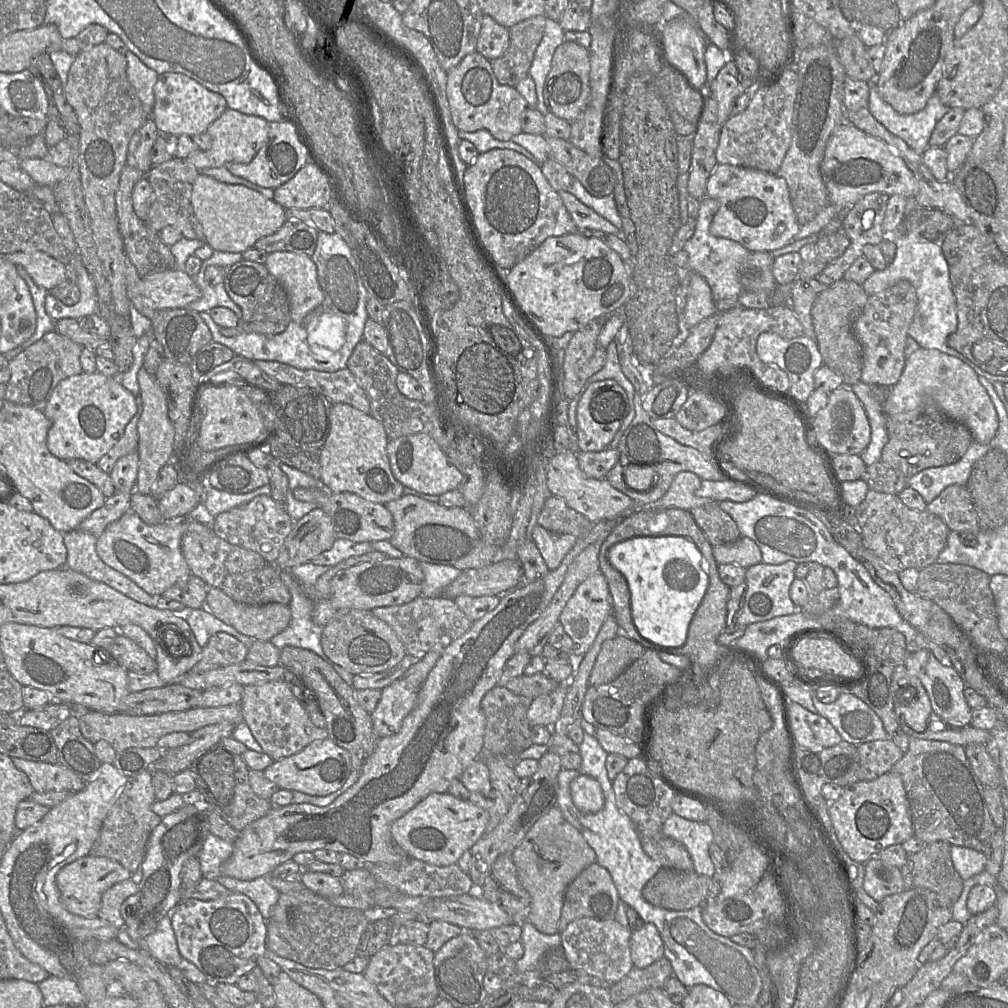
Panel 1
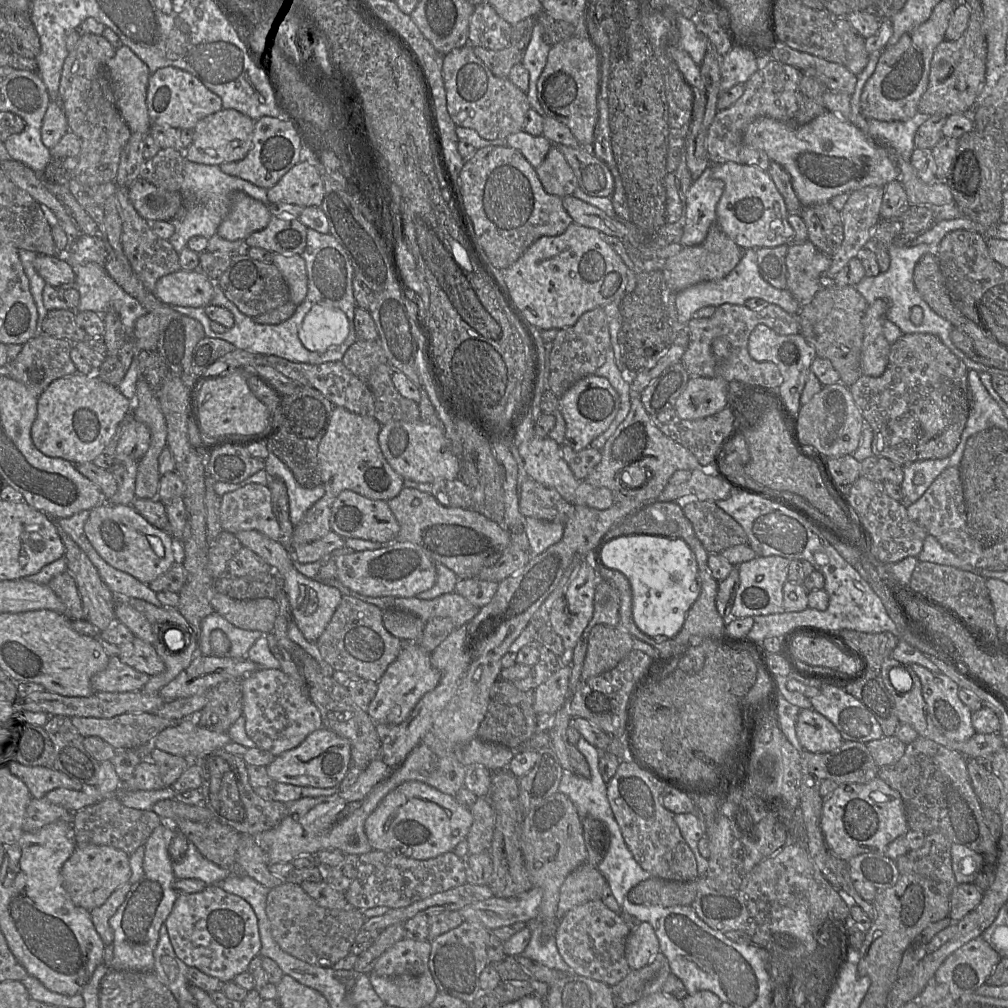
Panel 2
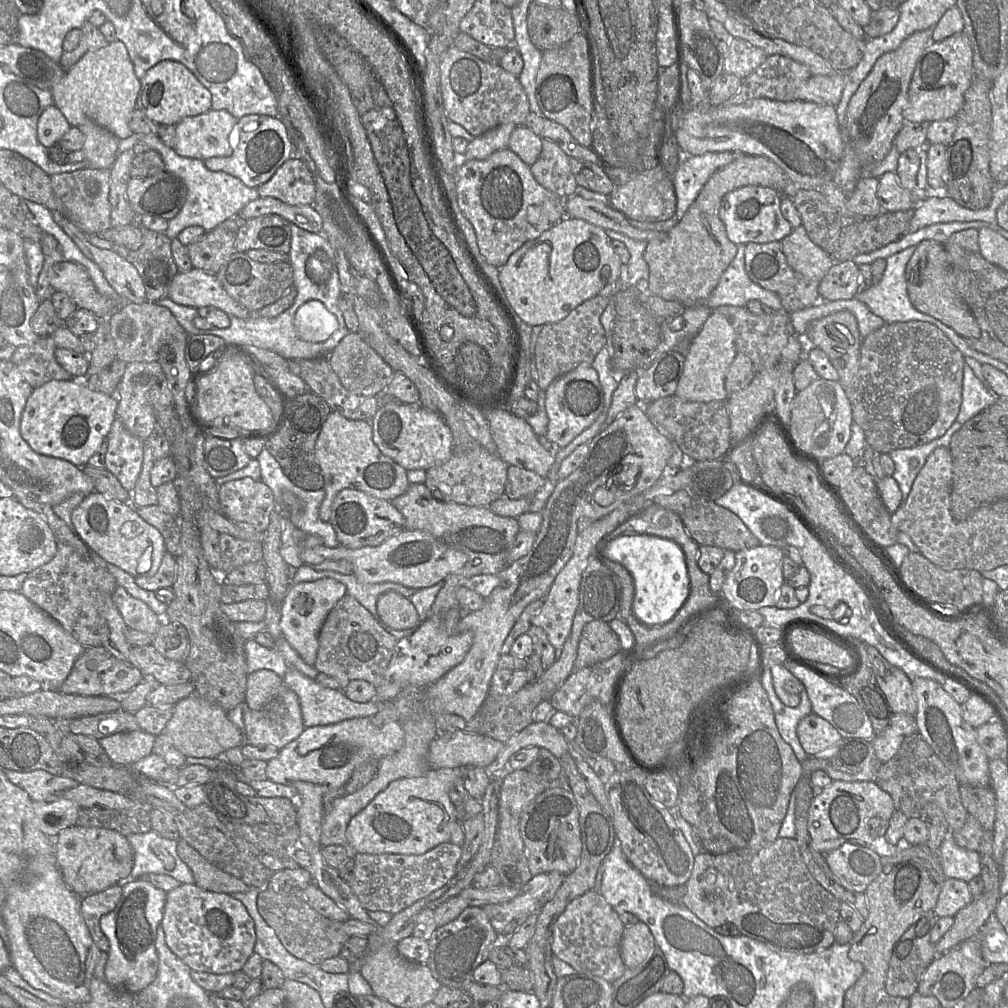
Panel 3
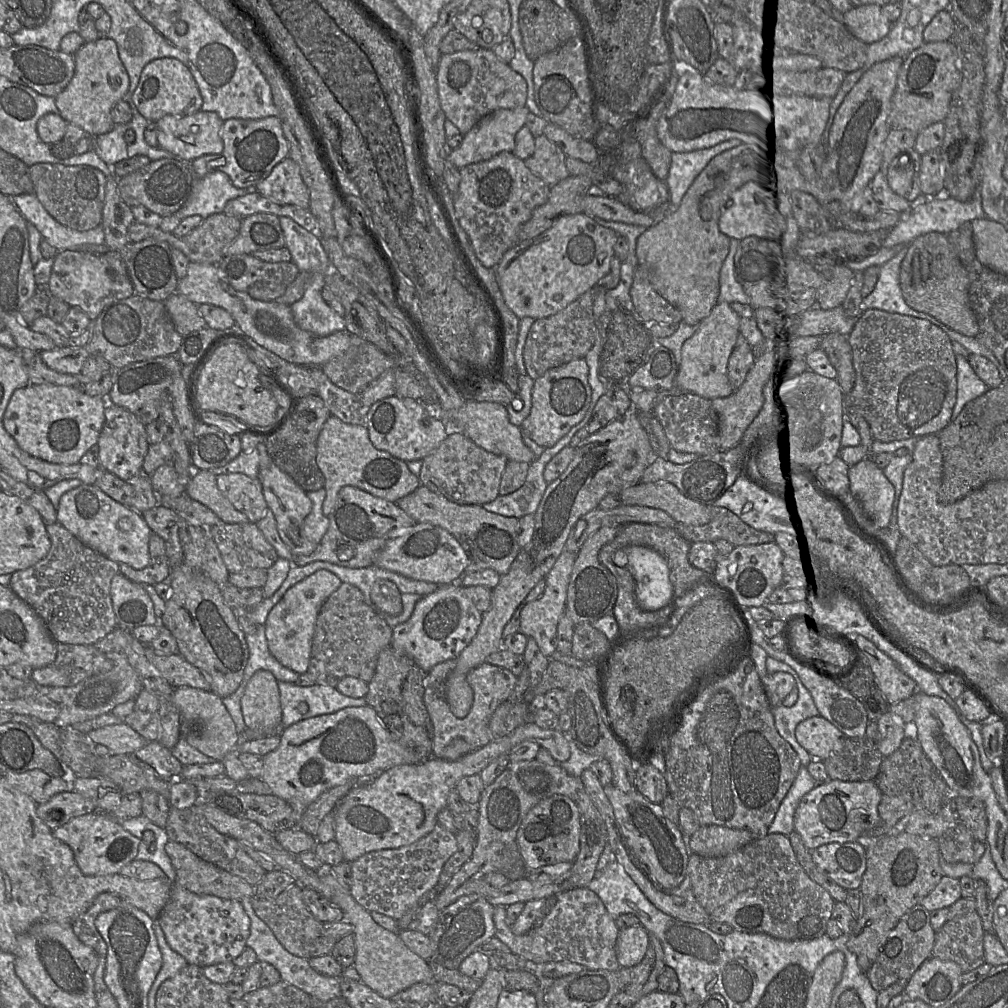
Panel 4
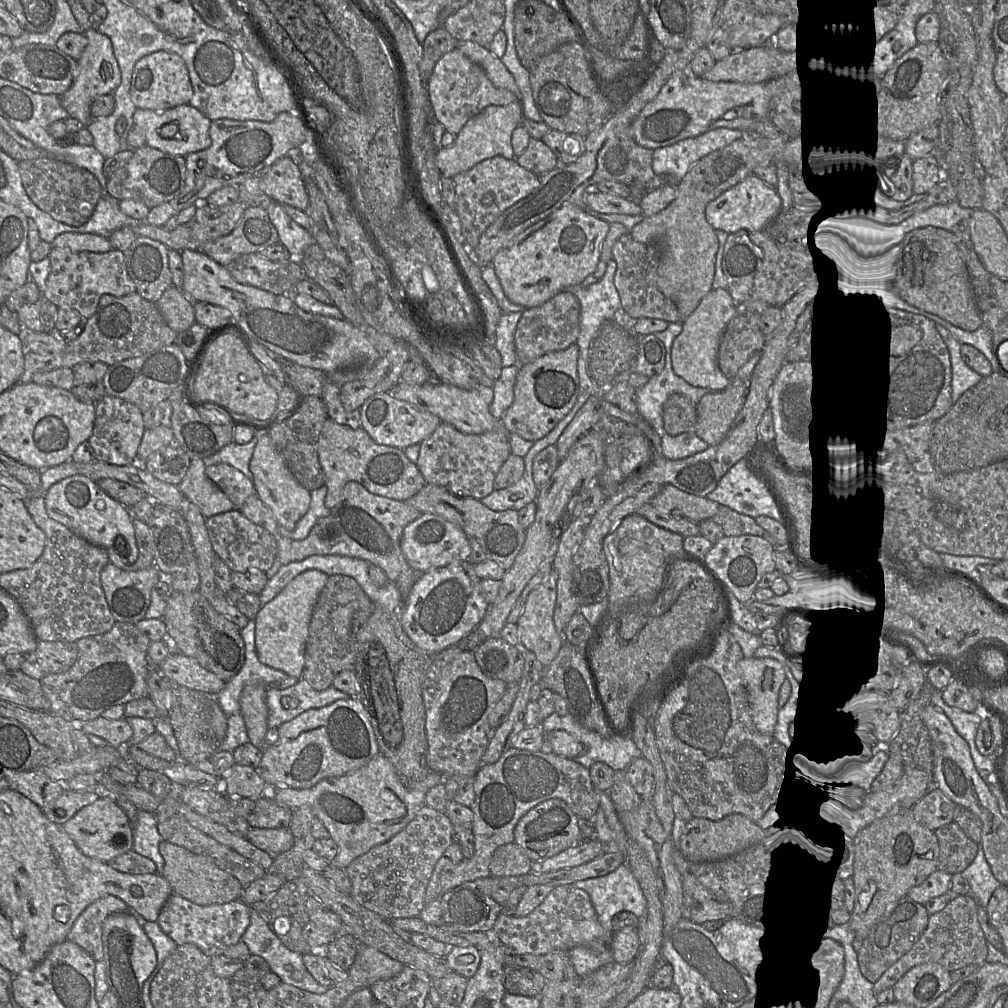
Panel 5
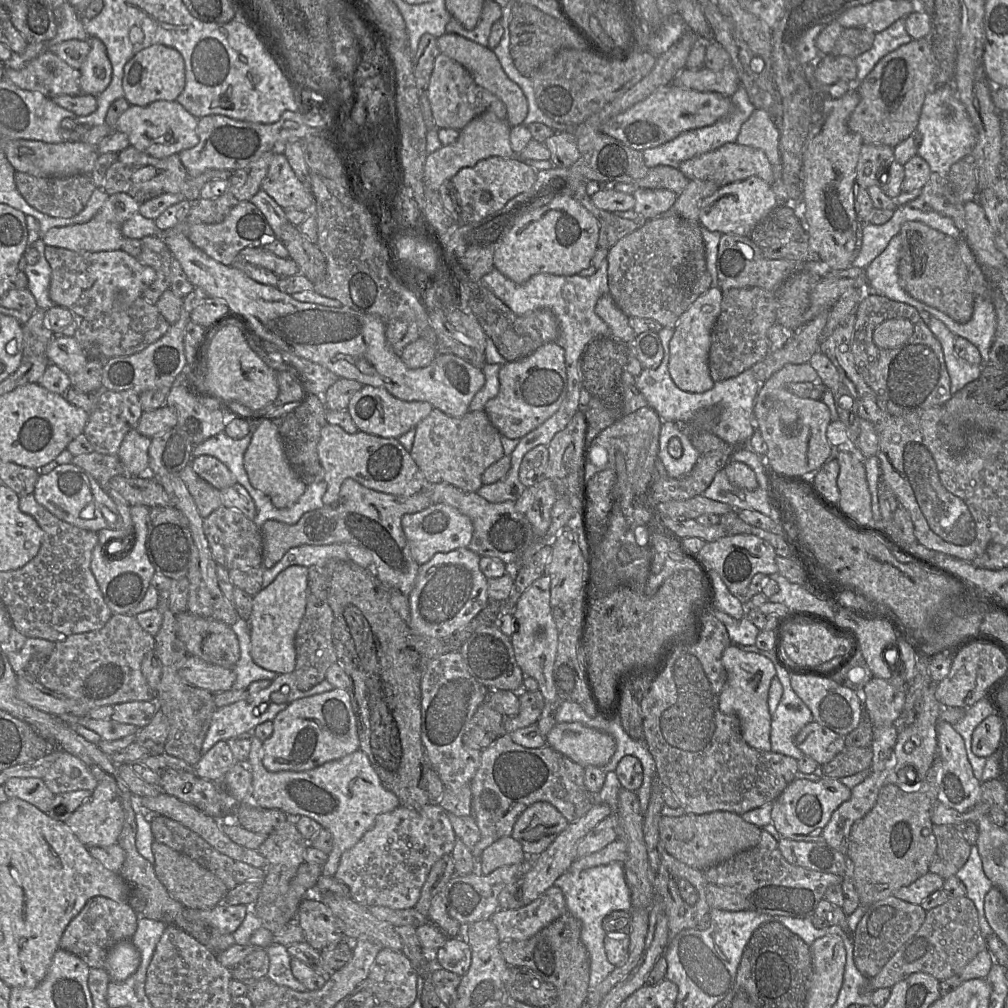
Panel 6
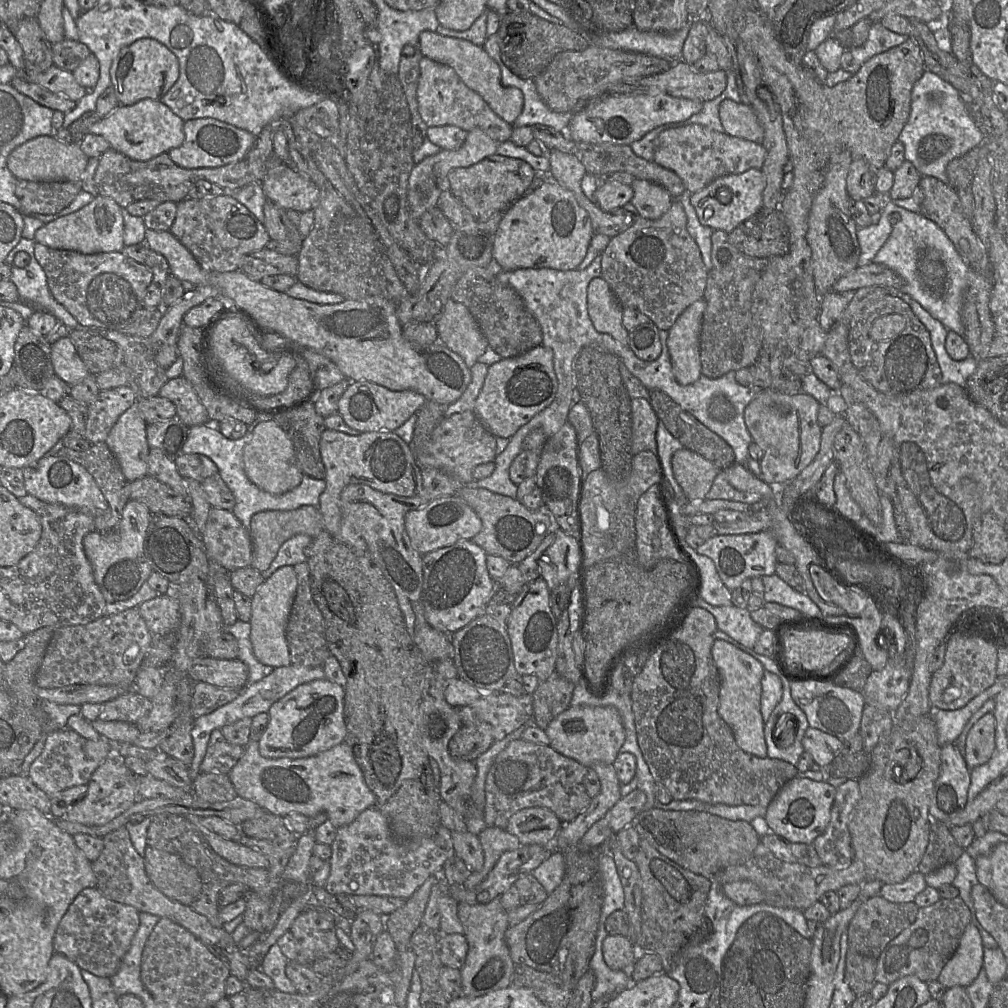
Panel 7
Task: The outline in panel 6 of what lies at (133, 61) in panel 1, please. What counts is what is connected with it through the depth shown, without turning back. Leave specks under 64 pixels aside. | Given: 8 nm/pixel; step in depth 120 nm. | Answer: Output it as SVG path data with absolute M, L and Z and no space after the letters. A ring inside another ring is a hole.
M93 36L87 39L90 51L79 68L79 86L83 94L97 96L111 82L112 66L104 43Z

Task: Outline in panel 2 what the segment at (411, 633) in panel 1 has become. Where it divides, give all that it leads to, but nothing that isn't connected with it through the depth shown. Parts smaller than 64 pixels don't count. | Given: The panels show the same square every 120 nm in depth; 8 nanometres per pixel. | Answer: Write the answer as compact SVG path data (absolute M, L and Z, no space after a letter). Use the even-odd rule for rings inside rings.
M455 591L431 600L398 597L395 598L391 609L413 614L425 623L435 617L449 618L455 628L468 623L479 612L479 608Z

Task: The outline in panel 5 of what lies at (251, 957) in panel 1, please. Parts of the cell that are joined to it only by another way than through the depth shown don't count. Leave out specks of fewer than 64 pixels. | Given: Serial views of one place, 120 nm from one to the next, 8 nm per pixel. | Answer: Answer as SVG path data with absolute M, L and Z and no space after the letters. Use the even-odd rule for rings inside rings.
M172 894L162 907L157 923L177 945L194 944L208 956L221 955L229 946L237 944L250 924L250 906L240 900L224 904L198 905L182 896Z

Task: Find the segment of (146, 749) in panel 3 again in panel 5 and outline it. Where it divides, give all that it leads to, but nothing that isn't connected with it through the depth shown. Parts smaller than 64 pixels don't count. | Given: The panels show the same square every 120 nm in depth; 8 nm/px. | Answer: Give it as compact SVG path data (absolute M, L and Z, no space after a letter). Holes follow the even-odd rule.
M98 717L78 725L86 735L98 736L115 748L125 748L133 735L133 730L125 718L110 720Z

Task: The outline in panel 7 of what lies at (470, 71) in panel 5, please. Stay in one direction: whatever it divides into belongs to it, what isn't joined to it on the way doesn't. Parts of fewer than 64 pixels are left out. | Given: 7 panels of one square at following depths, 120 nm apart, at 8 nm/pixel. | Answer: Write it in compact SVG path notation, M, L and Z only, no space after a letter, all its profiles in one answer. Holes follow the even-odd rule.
M426 57L420 60L419 66L418 111L428 127L453 125L465 131L480 129L499 143L510 140L512 124L499 117L478 93L468 88L453 68Z

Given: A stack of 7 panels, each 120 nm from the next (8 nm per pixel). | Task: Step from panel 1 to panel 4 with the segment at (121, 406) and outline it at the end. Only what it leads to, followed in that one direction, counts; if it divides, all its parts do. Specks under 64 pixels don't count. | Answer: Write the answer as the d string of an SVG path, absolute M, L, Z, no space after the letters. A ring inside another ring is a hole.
M28 384L12 393L3 415L3 426L31 456L51 463L76 464L98 441L106 403L106 397L89 396L77 386Z

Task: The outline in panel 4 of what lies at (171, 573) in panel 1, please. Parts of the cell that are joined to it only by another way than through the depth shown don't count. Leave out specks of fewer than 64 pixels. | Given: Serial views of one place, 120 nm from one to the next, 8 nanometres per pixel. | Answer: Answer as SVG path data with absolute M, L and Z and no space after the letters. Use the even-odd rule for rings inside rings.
M81 484L66 492L56 509L57 523L66 528L84 545L117 563L141 570L149 564L149 538L152 534L141 514L125 507L103 493L94 484Z

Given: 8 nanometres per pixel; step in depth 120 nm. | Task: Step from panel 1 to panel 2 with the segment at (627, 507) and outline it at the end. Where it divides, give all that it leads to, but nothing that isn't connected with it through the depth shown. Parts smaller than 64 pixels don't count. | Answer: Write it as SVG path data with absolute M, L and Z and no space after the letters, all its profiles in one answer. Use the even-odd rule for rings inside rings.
M534 437L524 458L525 470L531 479L540 484L555 489L567 502L573 505L584 505L598 510L605 510L614 504L614 497L610 489L595 487L585 480L577 479L567 462L564 460L561 445L547 437Z

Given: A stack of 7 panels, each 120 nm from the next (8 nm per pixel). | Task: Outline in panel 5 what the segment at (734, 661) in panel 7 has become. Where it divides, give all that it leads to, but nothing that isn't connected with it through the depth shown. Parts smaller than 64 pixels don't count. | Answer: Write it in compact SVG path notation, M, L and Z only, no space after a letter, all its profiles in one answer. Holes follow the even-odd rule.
M744 657L738 672L746 686L753 723L757 730L774 736L778 715L778 694L786 682L785 670L774 658Z

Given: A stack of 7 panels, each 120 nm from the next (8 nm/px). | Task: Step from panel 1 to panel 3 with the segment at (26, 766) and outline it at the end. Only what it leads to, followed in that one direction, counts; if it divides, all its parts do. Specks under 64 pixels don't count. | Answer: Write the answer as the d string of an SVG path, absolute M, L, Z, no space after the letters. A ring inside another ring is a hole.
M3 770L8 780L25 790L32 801L41 801L57 792L78 786L80 783L63 775L53 775L45 770L28 772Z

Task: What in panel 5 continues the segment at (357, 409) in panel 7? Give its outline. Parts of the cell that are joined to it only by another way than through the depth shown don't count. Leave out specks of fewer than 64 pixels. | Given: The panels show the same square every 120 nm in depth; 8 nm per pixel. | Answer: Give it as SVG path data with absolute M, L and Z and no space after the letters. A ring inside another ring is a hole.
M379 393L369 397L359 408L361 428L380 445L404 450L429 437L442 422L437 416L416 409L406 401L398 400L388 393Z

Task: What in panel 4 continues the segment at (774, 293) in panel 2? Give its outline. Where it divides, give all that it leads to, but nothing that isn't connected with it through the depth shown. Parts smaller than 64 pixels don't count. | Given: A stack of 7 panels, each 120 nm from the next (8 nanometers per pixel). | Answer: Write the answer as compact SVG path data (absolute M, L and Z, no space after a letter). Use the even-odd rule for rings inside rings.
M730 239L729 253L720 270L718 302L727 302L729 304L739 302L750 305L749 296L735 276L734 256L739 244L740 240Z

